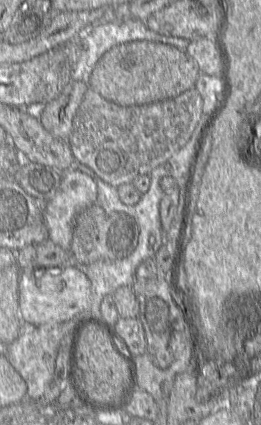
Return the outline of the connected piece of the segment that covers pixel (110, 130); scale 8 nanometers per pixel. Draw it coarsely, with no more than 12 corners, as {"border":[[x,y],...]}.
{"border":[[89,87],[69,145],[118,188],[166,163],[202,112],[196,87],[117,105]]}

